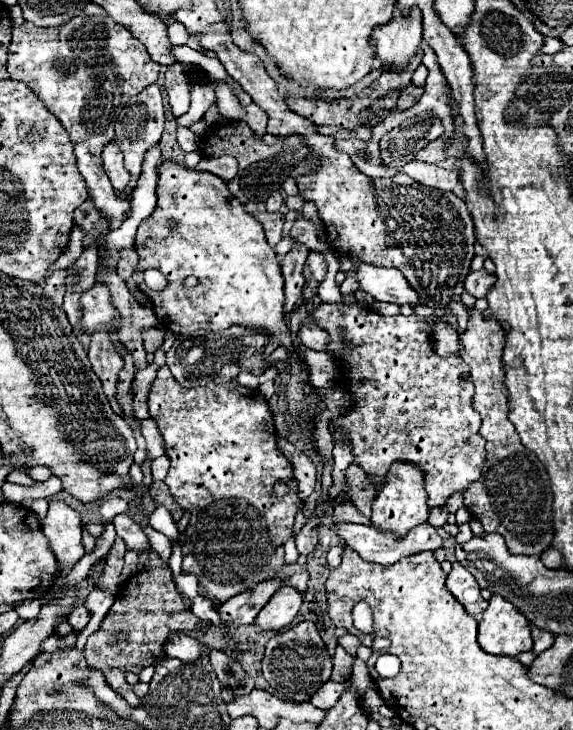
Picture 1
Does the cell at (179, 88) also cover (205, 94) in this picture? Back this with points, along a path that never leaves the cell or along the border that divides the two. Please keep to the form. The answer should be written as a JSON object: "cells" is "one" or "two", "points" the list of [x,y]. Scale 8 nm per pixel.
{"cells":"two","points":[[176,118],[182,117],[190,109],[191,83]]}

